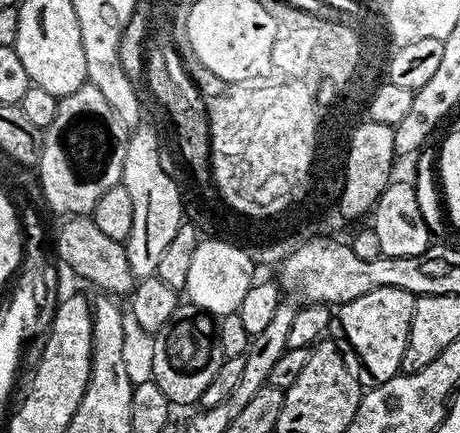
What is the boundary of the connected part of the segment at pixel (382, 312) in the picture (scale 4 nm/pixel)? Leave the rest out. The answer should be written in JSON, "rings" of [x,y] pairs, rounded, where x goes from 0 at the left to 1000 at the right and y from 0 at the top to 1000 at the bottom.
{"rings":[[[813,665],[813,674],[796,674],[796,684],[778,684],[778,693],[748,697],[728,718],[728,741],[735,753],[739,744],[750,785],[783,824],[811,885],[837,882],[872,861],[874,813],[883,813],[902,709],[904,688],[874,665]]]}

